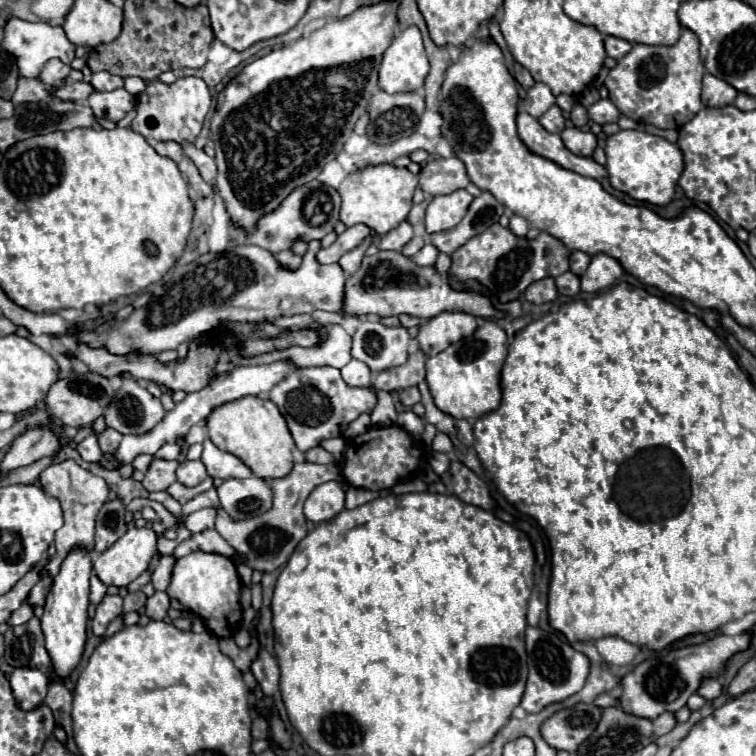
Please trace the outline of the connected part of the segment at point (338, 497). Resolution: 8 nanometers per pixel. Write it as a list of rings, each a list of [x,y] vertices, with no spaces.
[[[341,481],[321,483],[311,491],[305,501],[305,517],[313,523],[323,523],[325,519],[333,519],[337,511],[345,509],[345,489]]]

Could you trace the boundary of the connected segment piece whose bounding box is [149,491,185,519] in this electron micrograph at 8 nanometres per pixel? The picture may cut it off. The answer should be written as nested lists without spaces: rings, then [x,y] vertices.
[[[159,491],[159,493],[151,493],[149,495],[151,499],[155,499],[155,501],[159,501],[169,513],[173,513],[177,519],[183,519],[185,515],[183,515],[183,511],[181,511],[181,503],[179,501],[175,501],[171,495],[167,495],[165,491]]]

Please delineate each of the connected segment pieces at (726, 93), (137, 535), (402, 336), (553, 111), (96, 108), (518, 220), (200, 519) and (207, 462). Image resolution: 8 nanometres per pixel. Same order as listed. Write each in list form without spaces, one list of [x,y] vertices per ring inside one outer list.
[[[705,73],[703,77],[703,93],[701,93],[701,101],[707,107],[723,107],[723,105],[731,105],[737,97],[737,89],[731,87],[729,83],[725,83],[723,79]]]
[[[131,523],[127,533],[123,537],[119,537],[107,551],[103,551],[97,557],[97,561],[93,563],[93,569],[105,585],[127,587],[131,581],[135,581],[149,567],[155,553],[157,553],[157,533],[151,527],[135,527]]]
[[[363,319],[353,335],[351,355],[371,367],[373,373],[403,365],[407,361],[409,333],[405,327],[387,327],[379,321]]]
[[[553,105],[547,113],[539,117],[539,123],[549,131],[549,133],[561,133],[565,129],[565,119],[561,115],[559,105]]]
[[[115,89],[109,93],[93,91],[93,95],[89,97],[87,103],[93,109],[93,115],[97,119],[109,119],[109,121],[123,119],[135,105],[133,95],[127,93],[125,89]]]
[[[513,215],[511,221],[509,221],[509,225],[511,225],[511,231],[513,231],[517,237],[525,237],[527,231],[529,231],[529,223],[527,223],[523,217],[519,217],[519,215]]]
[[[209,507],[209,509],[199,509],[191,515],[185,517],[185,527],[195,535],[195,533],[201,533],[205,529],[213,529],[215,527],[215,515],[217,515],[217,509]]]
[[[209,439],[203,441],[201,461],[203,461],[203,465],[207,467],[207,473],[213,479],[223,479],[225,481],[225,479],[231,479],[231,477],[245,479],[245,477],[253,475],[251,469],[239,457],[227,453],[227,451],[221,451]]]

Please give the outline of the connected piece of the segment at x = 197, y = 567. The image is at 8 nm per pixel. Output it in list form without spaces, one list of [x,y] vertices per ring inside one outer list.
[[[191,551],[189,555],[175,561],[171,583],[167,593],[177,599],[185,609],[203,617],[207,629],[217,637],[231,637],[241,621],[241,605],[239,605],[241,579],[237,575],[235,563],[229,557],[205,551]]]

